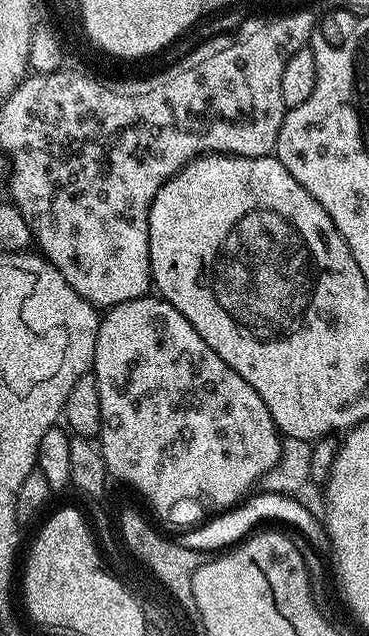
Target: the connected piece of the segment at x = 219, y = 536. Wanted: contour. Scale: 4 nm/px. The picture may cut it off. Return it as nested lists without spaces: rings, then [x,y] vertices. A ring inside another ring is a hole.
[[[257,492],[249,496],[238,506],[219,512],[212,518],[205,520],[202,524],[179,532],[176,537],[176,542],[182,545],[182,547],[186,547],[186,549],[214,553],[235,546],[253,532],[254,528],[252,527],[264,520],[282,521],[284,524],[290,525],[302,533],[308,541],[306,542],[307,546],[316,551],[317,554],[329,554],[333,550],[333,547],[329,535],[326,534],[325,524],[319,516],[317,518],[304,504],[300,503],[298,499],[299,498],[286,493]]]

